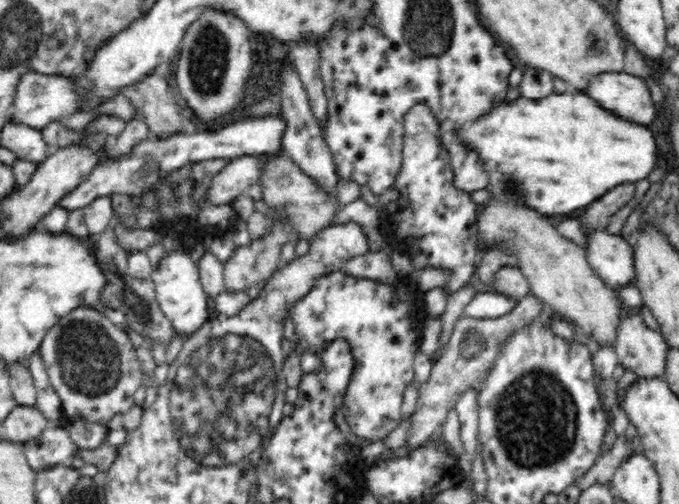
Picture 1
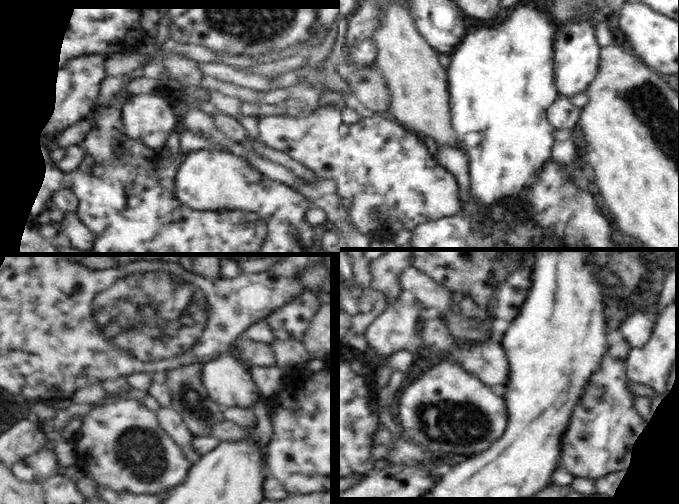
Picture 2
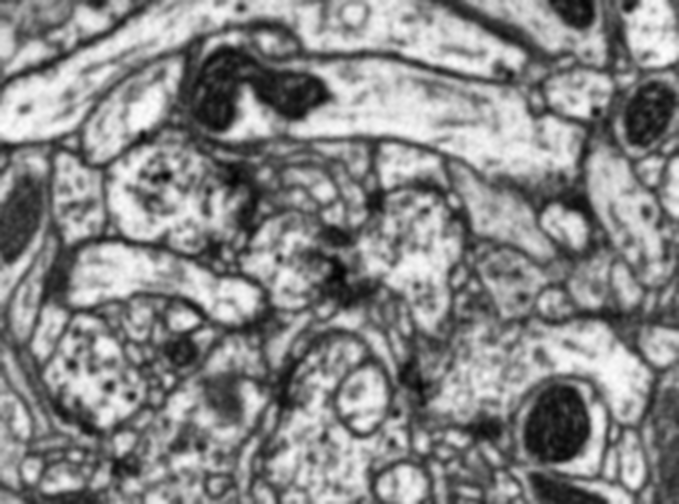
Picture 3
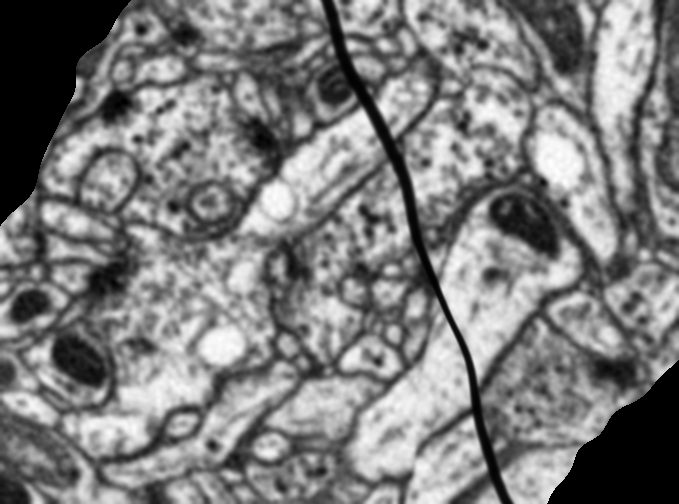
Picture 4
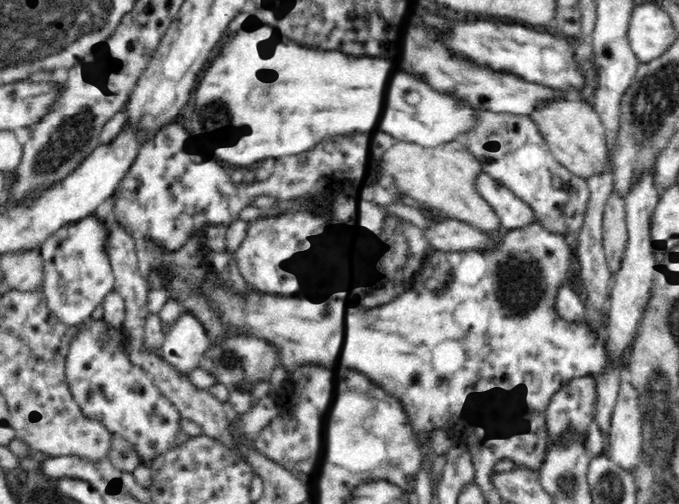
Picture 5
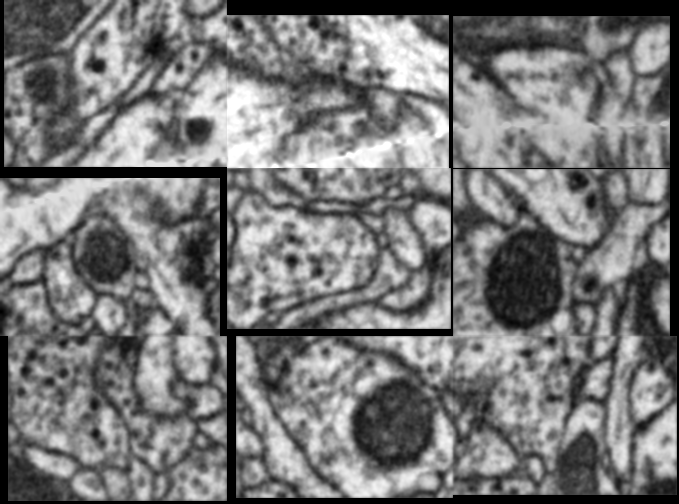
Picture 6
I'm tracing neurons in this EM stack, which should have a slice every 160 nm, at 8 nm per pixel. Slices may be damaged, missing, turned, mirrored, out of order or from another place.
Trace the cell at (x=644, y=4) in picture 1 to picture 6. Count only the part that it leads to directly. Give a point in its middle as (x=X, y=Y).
(x=654, y=48)

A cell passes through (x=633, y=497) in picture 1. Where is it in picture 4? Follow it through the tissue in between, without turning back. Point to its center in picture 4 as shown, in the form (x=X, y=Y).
(x=31, y=408)

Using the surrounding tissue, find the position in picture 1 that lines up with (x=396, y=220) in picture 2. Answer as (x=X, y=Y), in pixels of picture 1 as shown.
(x=384, y=206)

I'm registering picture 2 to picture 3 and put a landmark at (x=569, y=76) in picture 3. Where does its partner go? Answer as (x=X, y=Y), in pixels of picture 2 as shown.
(x=581, y=91)

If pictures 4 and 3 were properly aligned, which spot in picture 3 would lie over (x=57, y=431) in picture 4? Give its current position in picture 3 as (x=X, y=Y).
(x=636, y=405)

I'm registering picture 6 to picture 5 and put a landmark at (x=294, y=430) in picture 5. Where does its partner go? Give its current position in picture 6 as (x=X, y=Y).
(x=291, y=419)

